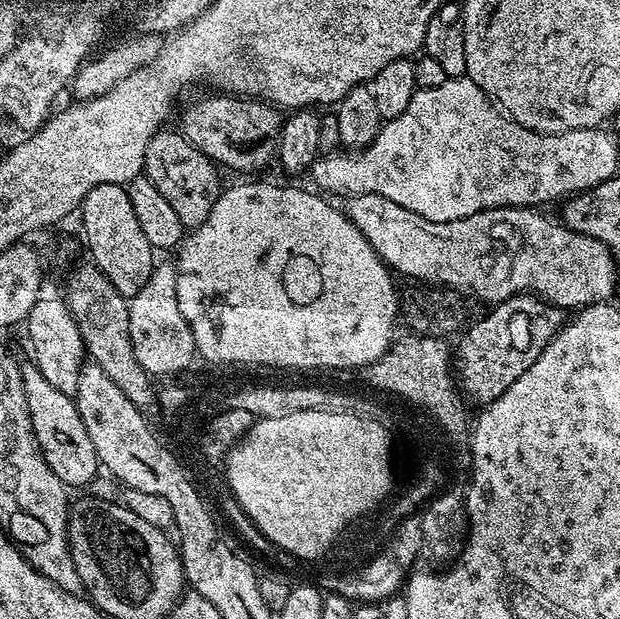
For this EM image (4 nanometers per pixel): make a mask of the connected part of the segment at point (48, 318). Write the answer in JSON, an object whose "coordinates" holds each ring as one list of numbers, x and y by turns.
{"coordinates":[[38,300,26,317,26,327,31,351,35,355,33,364,41,371,41,375,45,375,45,379,49,379,49,383,53,383,53,387,57,387,57,391,73,395,85,364,85,348,81,331,67,310,66,300]]}

